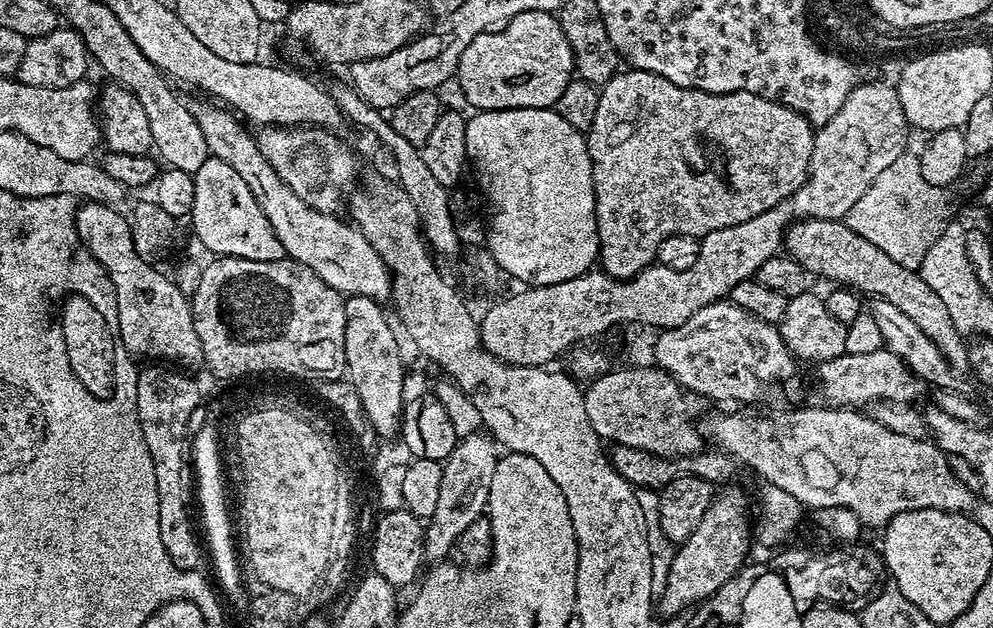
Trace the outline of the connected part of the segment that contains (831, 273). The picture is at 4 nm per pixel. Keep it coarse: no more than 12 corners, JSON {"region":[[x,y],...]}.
{"region":[[843,219],[797,220],[782,248],[813,277],[898,306],[952,368],[969,345],[919,271]]}

